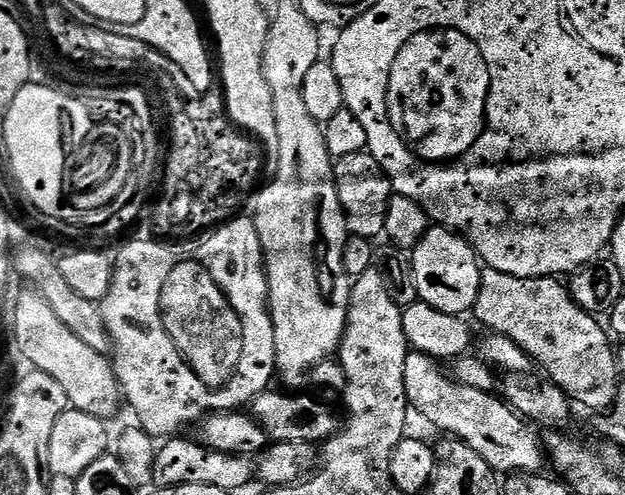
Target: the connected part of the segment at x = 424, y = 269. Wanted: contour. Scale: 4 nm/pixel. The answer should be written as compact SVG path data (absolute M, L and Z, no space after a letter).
M433 225L410 252L412 275L419 301L438 308L438 312L467 315L475 307L480 287L482 263L476 250L461 234Z

